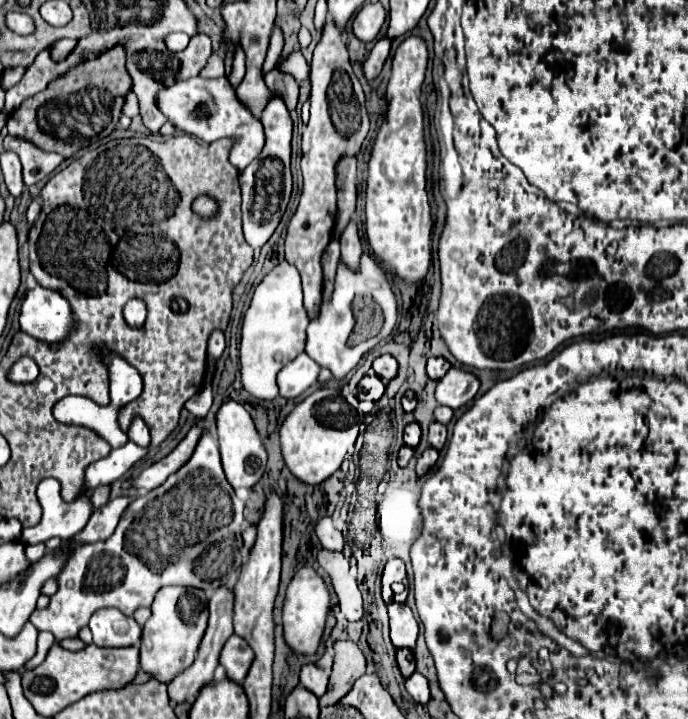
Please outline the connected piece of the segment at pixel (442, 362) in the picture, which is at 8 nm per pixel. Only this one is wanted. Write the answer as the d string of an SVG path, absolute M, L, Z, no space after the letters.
M429 358L429 360L427 360L427 374L429 374L433 380L439 380L449 368L451 368L451 364L449 364L445 358Z

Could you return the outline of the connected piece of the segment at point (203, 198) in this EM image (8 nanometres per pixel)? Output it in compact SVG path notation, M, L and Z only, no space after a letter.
M201 194L195 198L195 204L193 204L193 212L197 216L203 216L203 218L209 218L209 216L215 216L215 212L219 210L219 204L215 204L215 200L211 200L209 194Z

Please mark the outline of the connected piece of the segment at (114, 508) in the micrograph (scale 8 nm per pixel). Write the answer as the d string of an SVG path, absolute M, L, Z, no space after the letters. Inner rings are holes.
M115 498L109 500L105 506L101 506L99 510L93 512L91 520L87 522L87 526L79 532L79 536L73 536L73 540L79 542L97 542L97 540L105 540L113 534L123 510L129 506L131 498Z

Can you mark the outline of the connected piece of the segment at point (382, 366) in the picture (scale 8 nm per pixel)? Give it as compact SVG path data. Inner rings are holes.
M383 354L383 356L379 356L379 358L373 362L373 370L375 370L375 374L377 374L381 380L391 382L391 380L397 376L397 372L399 372L399 362L397 362L393 356Z

